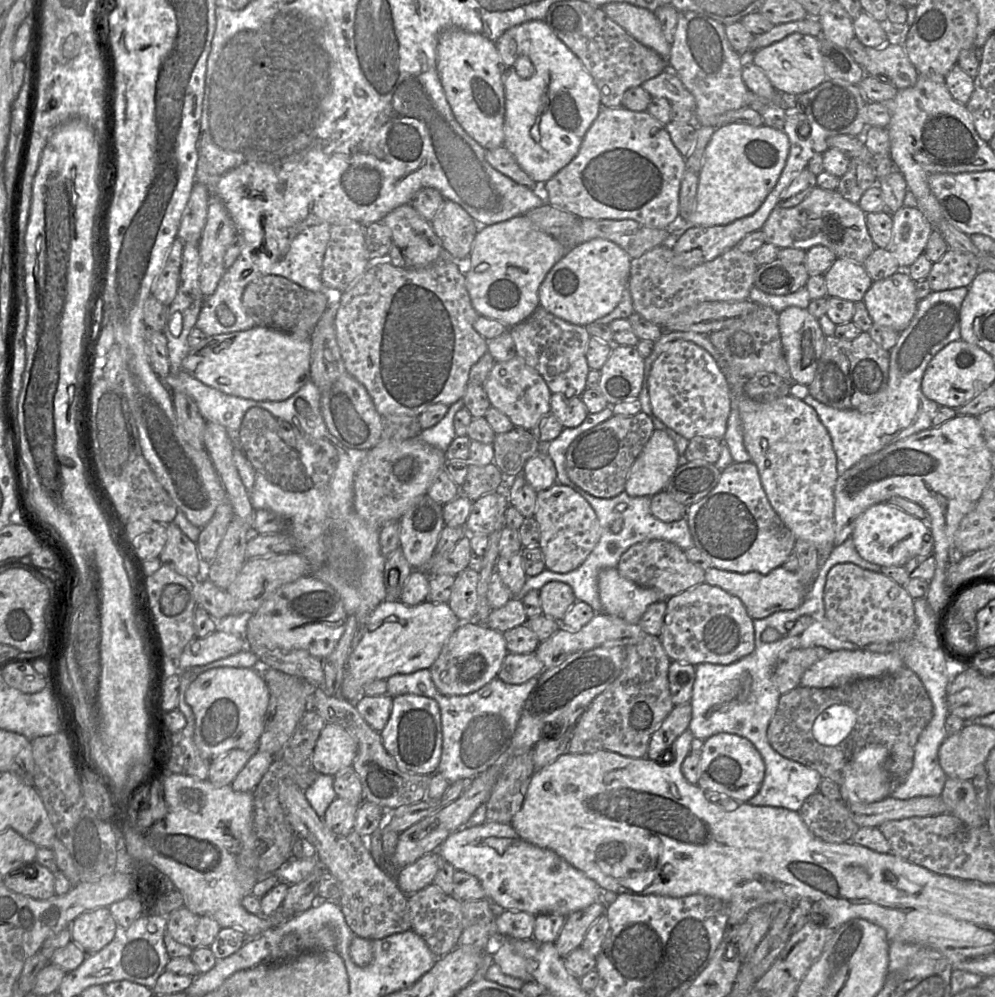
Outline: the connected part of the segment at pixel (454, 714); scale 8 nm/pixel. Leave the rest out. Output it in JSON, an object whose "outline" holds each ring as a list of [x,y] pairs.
{"outline":[[[429,668],[408,674],[395,674],[386,682],[387,693],[392,697],[413,694],[431,698],[438,703],[443,736],[438,772],[452,784],[461,779],[473,779],[493,765],[509,748],[525,702],[538,680],[539,676],[514,685],[496,677],[479,690],[459,696],[441,694],[434,684]]]}

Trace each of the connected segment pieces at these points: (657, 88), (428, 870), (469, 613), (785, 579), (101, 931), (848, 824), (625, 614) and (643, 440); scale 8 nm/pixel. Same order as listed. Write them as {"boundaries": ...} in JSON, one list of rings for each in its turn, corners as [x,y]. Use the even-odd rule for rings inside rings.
{"boundaries":[[[[666,67],[657,76],[644,81],[641,87],[656,98],[666,98],[670,103],[677,103],[689,110],[694,110],[694,96],[684,87],[671,67]]],[[[430,852],[420,857],[409,866],[399,869],[395,877],[398,887],[406,895],[412,895],[425,888],[433,883],[440,862],[440,854]]],[[[467,567],[460,572],[452,586],[448,605],[462,622],[475,619],[478,603],[477,585],[480,573]]],[[[782,566],[768,574],[738,573],[710,567],[705,570],[705,583],[738,597],[753,620],[765,618],[777,611],[793,610],[802,603],[806,594],[806,588],[799,580],[797,573],[790,572]]],[[[99,907],[79,915],[70,929],[72,941],[87,954],[94,954],[114,939],[119,925],[109,907]]],[[[820,791],[811,794],[797,812],[811,833],[828,843],[850,842],[858,829],[847,804],[841,799],[831,800]]],[[[606,568],[598,575],[602,612],[638,624],[647,607],[666,601],[657,590],[645,588],[622,577],[617,568]]],[[[640,411],[633,416],[613,415],[579,435],[566,452],[566,473],[578,487],[598,498],[613,498],[625,490],[631,466],[655,430],[651,418]]]]}

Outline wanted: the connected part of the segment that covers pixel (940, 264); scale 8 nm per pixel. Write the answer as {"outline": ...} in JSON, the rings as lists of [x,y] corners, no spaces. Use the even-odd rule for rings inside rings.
{"outline":[[[949,248],[944,256],[933,263],[926,278],[932,291],[944,291],[969,287],[979,272],[979,266],[971,256]]]}

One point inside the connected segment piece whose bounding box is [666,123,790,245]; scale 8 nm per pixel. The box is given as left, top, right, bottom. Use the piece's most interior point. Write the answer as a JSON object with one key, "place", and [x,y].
{"place":[741,164]}

